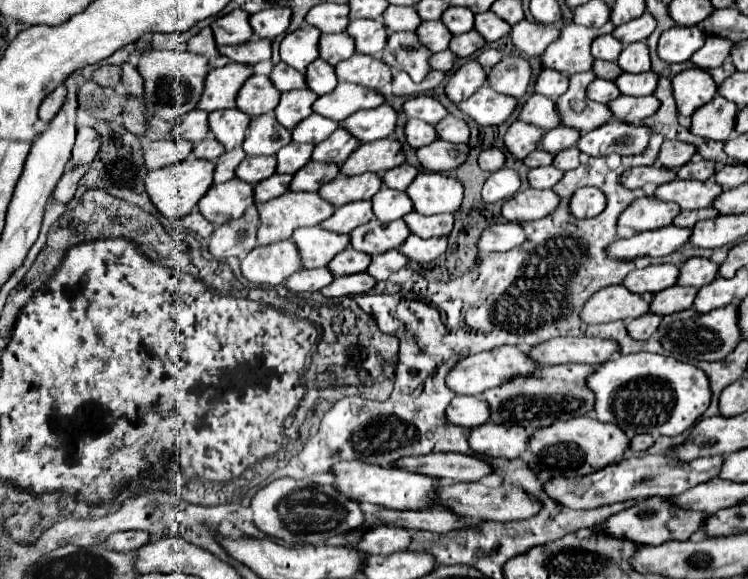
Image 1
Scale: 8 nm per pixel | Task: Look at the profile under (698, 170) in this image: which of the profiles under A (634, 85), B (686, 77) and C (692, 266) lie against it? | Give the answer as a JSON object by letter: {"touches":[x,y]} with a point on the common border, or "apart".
{"A":"apart","B":"apart","C":"apart"}

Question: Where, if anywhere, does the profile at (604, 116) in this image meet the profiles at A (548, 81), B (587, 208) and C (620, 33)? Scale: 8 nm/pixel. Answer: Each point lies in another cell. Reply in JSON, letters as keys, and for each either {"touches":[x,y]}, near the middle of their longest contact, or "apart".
{"A":{"touches":[564,90]},"B":"apart","C":"apart"}

